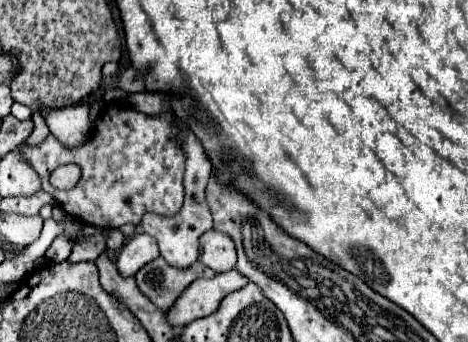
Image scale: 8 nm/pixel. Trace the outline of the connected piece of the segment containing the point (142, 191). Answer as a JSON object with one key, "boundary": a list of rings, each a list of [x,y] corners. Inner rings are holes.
{"boundary":[[[110,101],[104,103],[94,129],[82,145],[68,149],[54,135],[48,135],[38,145],[20,145],[20,151],[26,163],[40,175],[42,189],[50,193],[70,217],[102,229],[116,229],[124,223],[138,225],[146,211],[160,215],[178,213],[184,201],[182,177],[186,153],[176,129],[178,123],[168,111],[146,115],[126,103]],[[66,163],[78,163],[82,177],[74,189],[58,191],[48,179],[52,169]]]}

